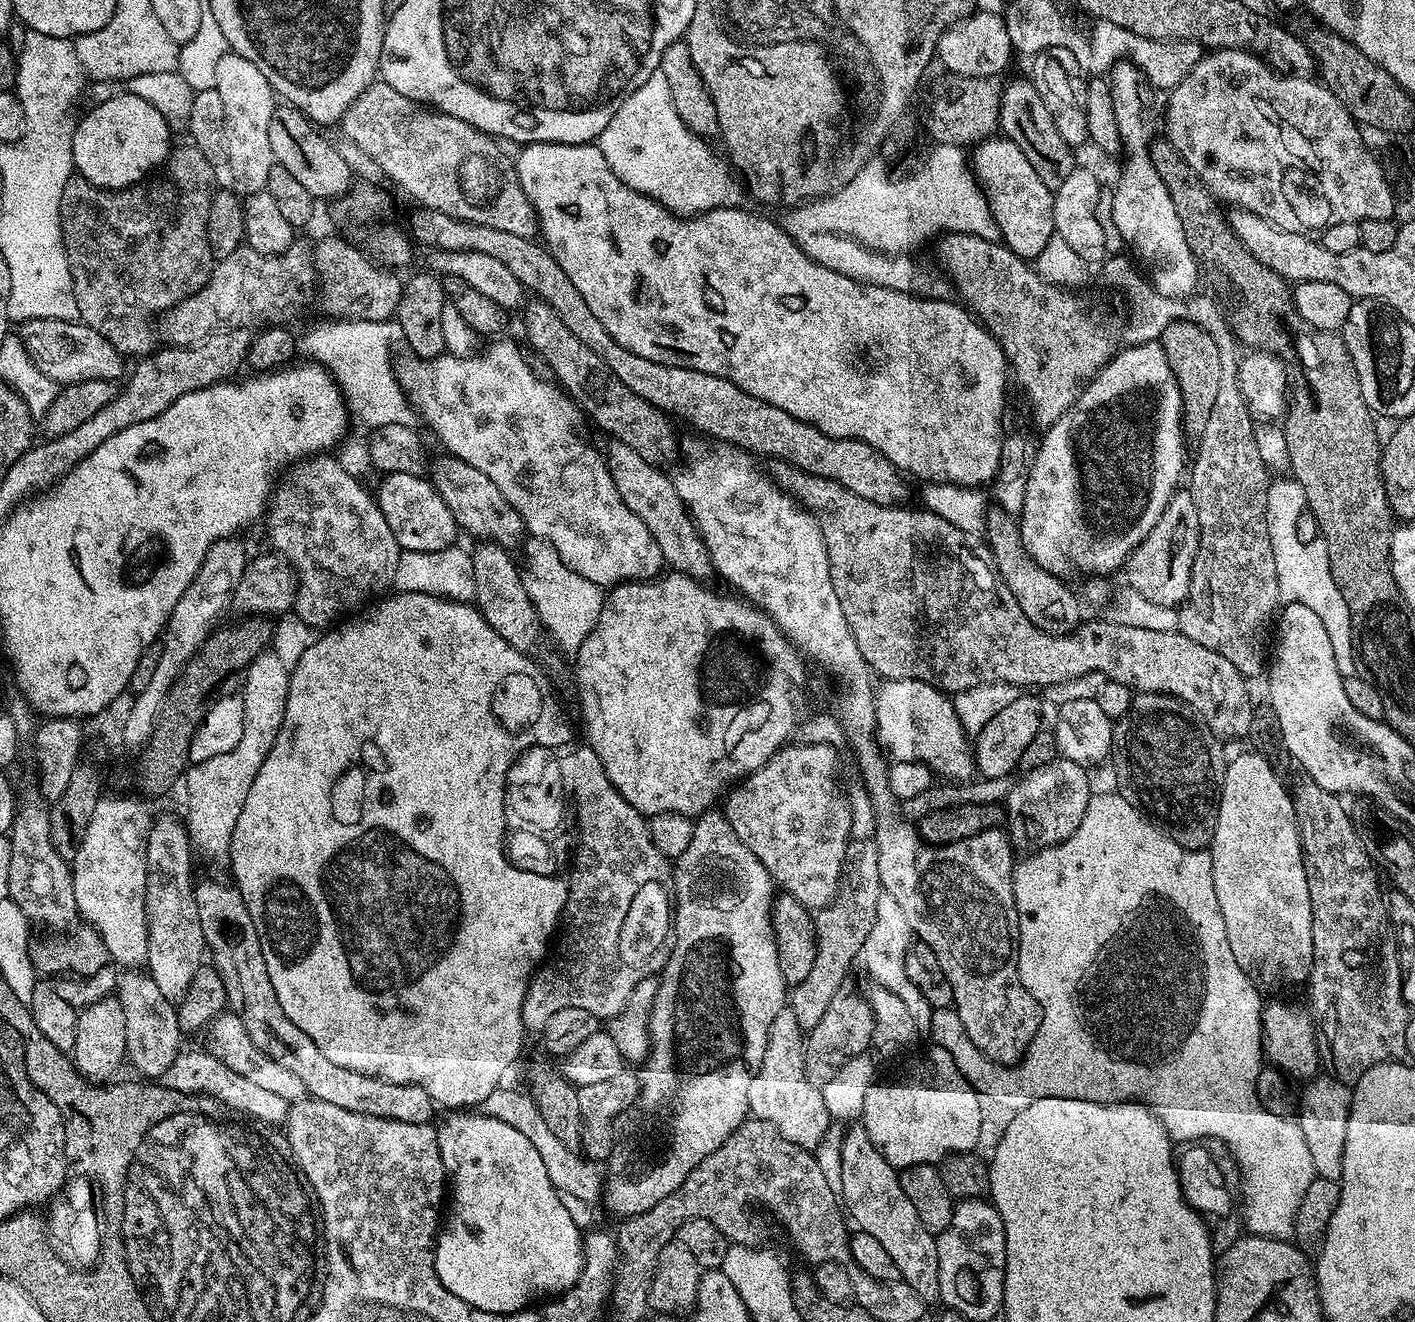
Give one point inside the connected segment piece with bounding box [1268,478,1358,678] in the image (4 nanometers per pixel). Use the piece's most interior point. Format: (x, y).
(1304, 577)

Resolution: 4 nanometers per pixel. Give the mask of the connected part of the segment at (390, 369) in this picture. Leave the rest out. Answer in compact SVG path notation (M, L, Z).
M335 318L321 319L321 324L316 324L308 333L303 337L302 335L297 339L296 350L301 357L307 358L313 364L320 364L328 371L329 374L336 380L337 386L340 388L340 393L344 396L344 403L348 405L348 410L353 421L356 420L360 424L365 424L368 430L375 430L382 426L390 426L391 424L411 424L415 425L418 420L418 413L415 408L412 407L408 396L400 388L400 383L396 377L396 369L394 367L394 355L392 356L392 332L394 336L394 328L391 323L388 322L366 322L365 320L338 320Z

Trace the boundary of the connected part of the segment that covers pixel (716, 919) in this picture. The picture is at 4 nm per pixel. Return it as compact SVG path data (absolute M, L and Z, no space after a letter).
M709 810L693 823L690 846L686 846L686 850L682 850L682 854L672 864L671 891L674 893L674 939L672 950L668 953L668 961L658 973L660 985L648 1019L648 1058L643 1061L641 1068L644 1069L639 1069L638 1072L641 1083L638 1097L640 1113L636 1116L636 1129L633 1130L632 1136L626 1137L625 1140L623 1137L613 1147L612 1155L606 1161L606 1171L603 1173L602 1203L604 1202L614 1215L620 1216L619 1218L642 1214L650 1210L650 1206L658 1206L662 1198L674 1194L674 1190L678 1190L678 1186L686 1182L690 1170L694 1170L698 1162L714 1154L714 1150L718 1150L718 1146L722 1146L722 1142L726 1142L726 1138L730 1138L730 1134L734 1134L734 1130L738 1130L738 1126L742 1126L744 1121L749 1119L748 1095L752 1075L762 1062L762 1054L768 1045L770 1026L774 1018L778 1018L780 1011L786 1007L786 985L782 978L782 966L778 966L778 950L772 933L772 875L766 870L766 866L762 866L762 862L758 862L756 855L740 841L738 834L734 834L723 811Z

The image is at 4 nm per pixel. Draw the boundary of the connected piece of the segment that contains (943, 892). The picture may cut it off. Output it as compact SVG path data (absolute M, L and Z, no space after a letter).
M880 822L876 825L874 839L876 849L878 850L880 887L883 891L890 894L890 898L894 898L894 902L898 902L898 907L902 910L902 914L906 914L906 922L910 922L913 937L919 943L930 946L930 950L934 950L934 958L938 962L938 966L942 966L942 974L946 974L946 982L950 982L954 1009L962 1020L962 1024L965 1026L970 1040L974 1042L974 1046L990 1059L996 1060L1003 1066L1011 1066L1017 1060L1024 1057L1024 1052L1030 1046L1030 1042L1040 1025L1040 1014L1042 1011L1040 1003L1022 986L1020 975L1016 969L1018 918L1016 917L1016 903L1014 902L1014 890L1012 889L1012 869L1014 867L1014 859L1012 860L1013 845L1010 843L1009 837L1000 828L991 828L985 832L980 832L980 840L973 840L972 838L972 852L968 852L968 848L952 848L949 844L940 845L944 849L944 852L928 852L928 844L925 844L920 839L919 831L911 823L899 823L884 824L884 822Z

